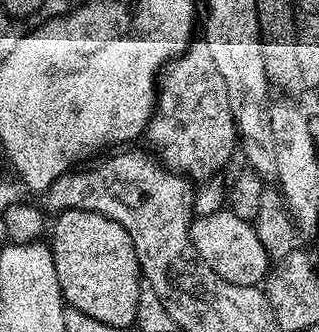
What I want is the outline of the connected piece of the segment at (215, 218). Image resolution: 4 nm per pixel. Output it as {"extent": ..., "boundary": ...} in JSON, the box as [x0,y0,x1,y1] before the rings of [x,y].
{"extent":[189,207,269,286],"boundary":[[[221,207],[198,221],[196,218],[189,226],[189,240],[198,258],[227,283],[260,286],[264,282],[269,258],[259,243],[257,230],[250,222],[239,219],[239,215],[235,215],[228,207]]]}

